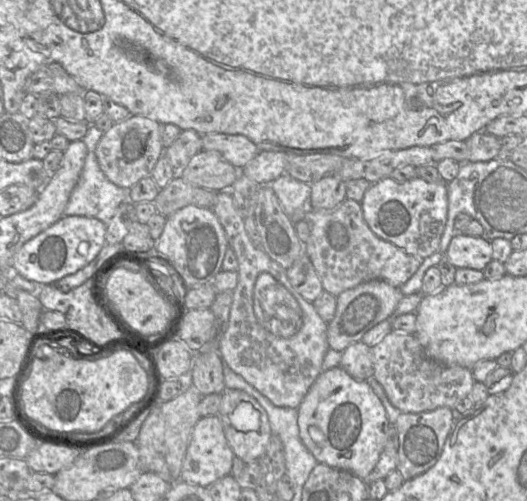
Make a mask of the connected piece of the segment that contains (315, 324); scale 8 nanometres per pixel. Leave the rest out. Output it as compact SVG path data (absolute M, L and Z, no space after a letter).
M229 190L217 192L213 212L238 260L238 283L228 324L219 343L223 361L277 407L298 408L322 372L329 344L328 323L292 286L286 269L255 247Z

